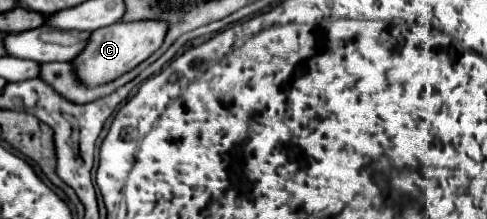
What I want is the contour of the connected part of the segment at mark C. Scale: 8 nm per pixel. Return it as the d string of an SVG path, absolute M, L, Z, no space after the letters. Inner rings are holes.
M119 21L117 25L109 25L93 31L85 51L73 61L79 79L87 87L95 87L107 83L125 71L137 67L149 55L153 55L167 35L167 21Z

